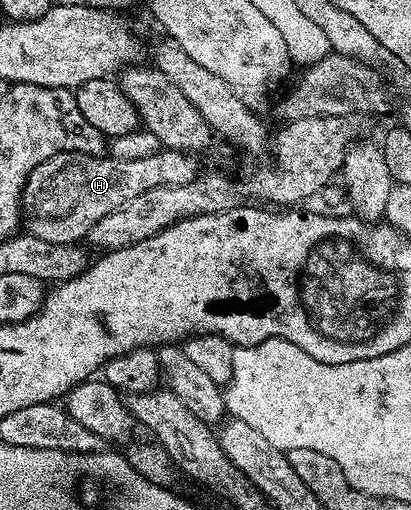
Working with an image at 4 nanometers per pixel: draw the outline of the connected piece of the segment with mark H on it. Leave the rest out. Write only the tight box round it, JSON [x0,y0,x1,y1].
[21,149,199,243]

